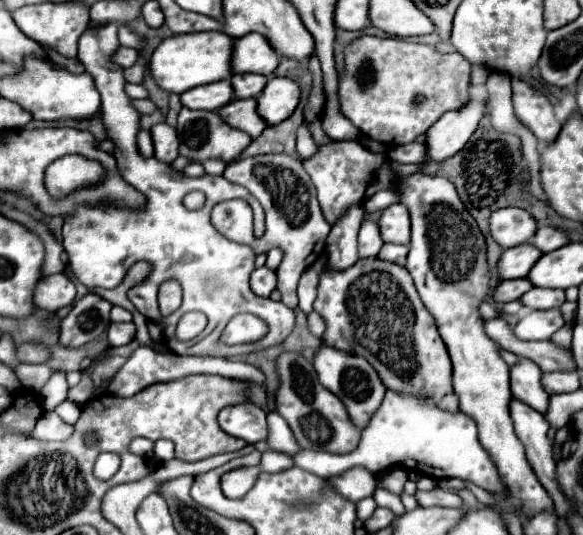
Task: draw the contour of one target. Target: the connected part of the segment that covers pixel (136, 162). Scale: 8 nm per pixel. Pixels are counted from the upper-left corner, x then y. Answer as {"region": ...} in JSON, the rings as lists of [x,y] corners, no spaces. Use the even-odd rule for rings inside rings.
{"region":[[[89,23],[87,31],[79,39],[79,55],[77,59],[85,65],[85,71],[93,75],[95,85],[101,97],[101,117],[103,129],[107,139],[115,143],[113,157],[117,159],[117,167],[121,177],[141,191],[147,199],[143,209],[129,209],[129,207],[111,207],[111,205],[83,205],[77,207],[63,223],[63,245],[69,253],[69,265],[75,277],[85,287],[105,287],[115,289],[123,283],[127,271],[137,261],[147,261],[153,269],[145,281],[131,287],[127,291],[129,301],[135,309],[147,319],[163,319],[157,305],[157,291],[159,285],[167,279],[179,281],[183,287],[183,303],[181,307],[163,319],[165,323],[165,343],[177,355],[213,355],[213,357],[233,357],[233,355],[247,355],[259,349],[267,349],[279,345],[287,339],[287,335],[295,327],[295,313],[293,309],[281,301],[273,301],[269,297],[257,297],[249,287],[249,277],[255,271],[255,251],[249,245],[241,245],[235,241],[225,239],[209,221],[211,209],[227,199],[243,199],[253,209],[253,225],[255,237],[261,237],[265,231],[263,209],[259,201],[241,185],[233,185],[223,177],[203,175],[203,177],[187,177],[181,171],[175,171],[171,165],[161,163],[155,157],[143,157],[137,149],[137,133],[141,123],[141,113],[131,105],[131,97],[125,93],[125,79],[123,69],[115,67],[109,61],[111,51],[119,47],[117,41],[117,27],[119,23],[105,23],[93,25]],[[189,191],[203,191],[207,201],[205,207],[199,211],[187,211],[183,207],[183,197]],[[189,311],[203,311],[209,319],[209,329],[205,335],[199,335],[191,341],[179,341],[175,337],[177,321]],[[237,313],[253,313],[269,323],[269,333],[259,343],[251,345],[225,345],[221,343],[221,333],[229,319]]]}

